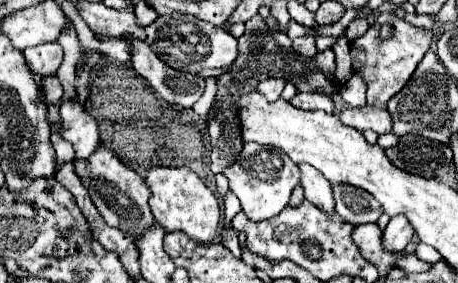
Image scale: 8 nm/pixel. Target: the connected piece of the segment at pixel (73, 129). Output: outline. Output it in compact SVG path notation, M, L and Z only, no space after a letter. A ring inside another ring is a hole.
M77 95L61 103L61 137L69 141L75 149L75 159L85 161L101 145L101 131L95 117L79 103Z

